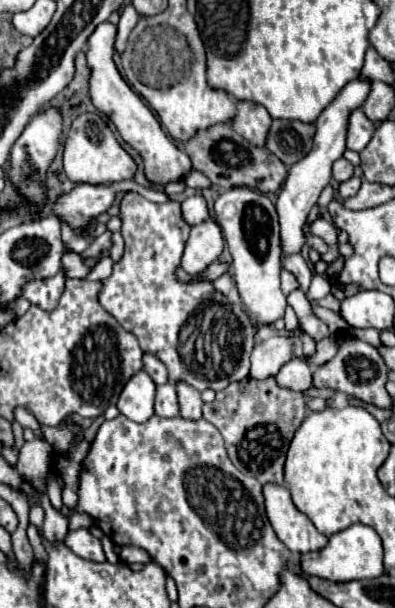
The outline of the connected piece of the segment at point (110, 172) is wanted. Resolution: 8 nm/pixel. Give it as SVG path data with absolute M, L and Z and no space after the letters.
M97 113L79 115L65 139L63 151L65 173L73 183L89 183L89 185L113 185L125 179L133 179L137 173L137 163L133 157L119 145L107 123Z

